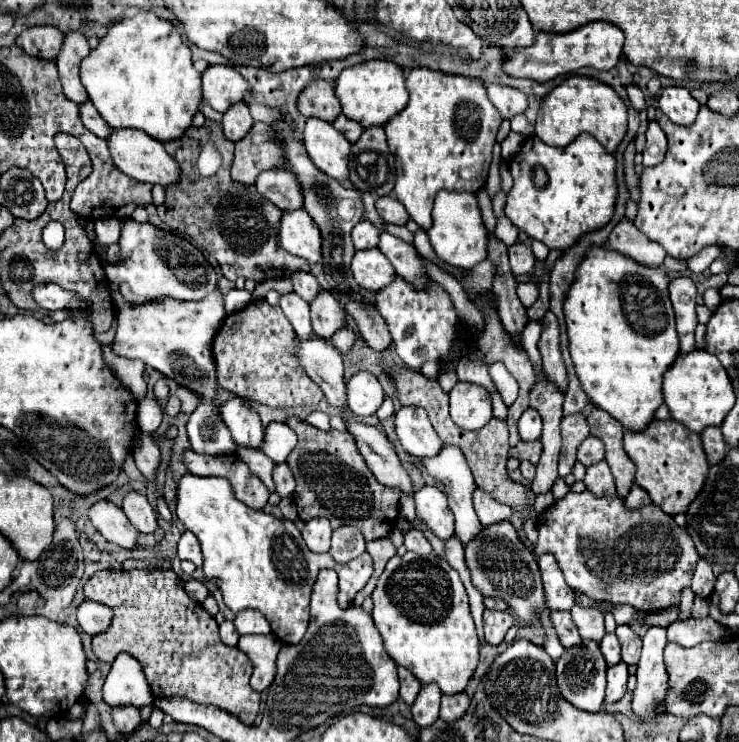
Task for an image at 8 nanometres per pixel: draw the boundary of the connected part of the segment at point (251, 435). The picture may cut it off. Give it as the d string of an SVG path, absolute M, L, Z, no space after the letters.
M231 398L221 406L221 418L233 434L235 444L259 448L265 436L265 428L257 412L251 410L243 398Z

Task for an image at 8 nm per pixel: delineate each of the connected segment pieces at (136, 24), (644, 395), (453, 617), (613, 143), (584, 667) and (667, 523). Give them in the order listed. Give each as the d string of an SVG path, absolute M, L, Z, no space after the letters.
M139 12L133 18L123 18L121 22L113 24L107 32L107 36L103 40L99 40L99 46L81 62L81 82L89 94L89 100L95 104L95 108L99 110L99 114L103 116L103 120L111 126L111 128L137 128L149 136L153 136L159 142L169 142L169 140L177 140L177 136L183 136L185 130L191 126L193 116L199 110L201 104L201 74L193 67L193 60L191 60L191 48L183 42L181 34L173 28L173 24L165 18L159 18L153 12Z
M591 248L565 298L569 350L581 386L597 408L609 412L631 432L645 430L655 420L655 412L663 404L663 374L679 356L679 336L667 284L669 278L663 268L641 266L609 248Z
M405 552L405 556L393 556L387 562L385 572L381 574L379 584L371 594L371 598L375 602L373 620L383 636L383 646L399 666L411 670L421 684L435 682L443 694L457 694L467 688L479 664L479 638L471 618L465 586L447 560L435 556L435 552L431 552L429 556L421 556L417 552Z
M571 76L543 100L535 122L535 134L545 144L563 148L583 132L595 136L603 148L613 154L627 132L627 106L611 86L593 78Z
M585 640L565 650L561 658L555 662L555 666L557 666L557 686L561 690L561 696L581 710L599 712L605 698L605 670L607 670L599 644L593 640Z
M589 490L581 494L569 492L565 498L557 500L551 508L541 512L537 532L539 538L533 546L535 556L539 558L543 554L553 554L569 588L587 594L589 598L595 600L639 606L645 612L661 612L667 608L677 608L681 604L683 590L691 586L693 568L699 560L699 554L687 530L679 528L675 520L655 504L629 510L625 508L623 498L619 496L597 498Z

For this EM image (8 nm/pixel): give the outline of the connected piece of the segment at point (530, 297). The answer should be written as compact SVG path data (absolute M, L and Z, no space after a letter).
M531 282L519 284L519 286L517 286L517 296L519 296L519 300L523 302L523 306L529 308L529 306L539 298L539 288L537 288L535 284L531 284Z

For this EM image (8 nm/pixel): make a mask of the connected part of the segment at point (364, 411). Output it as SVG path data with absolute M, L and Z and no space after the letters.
M359 372L347 382L347 402L355 416L373 416L383 404L383 388L375 374Z

